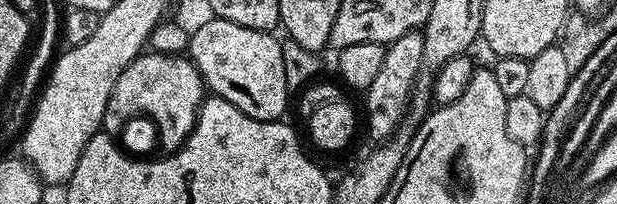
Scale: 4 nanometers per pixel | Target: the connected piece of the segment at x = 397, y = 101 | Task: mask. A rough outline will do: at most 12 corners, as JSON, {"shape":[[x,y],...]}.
{"shape":[[424,31],[395,38],[363,94],[369,132],[402,127],[423,69]]}

